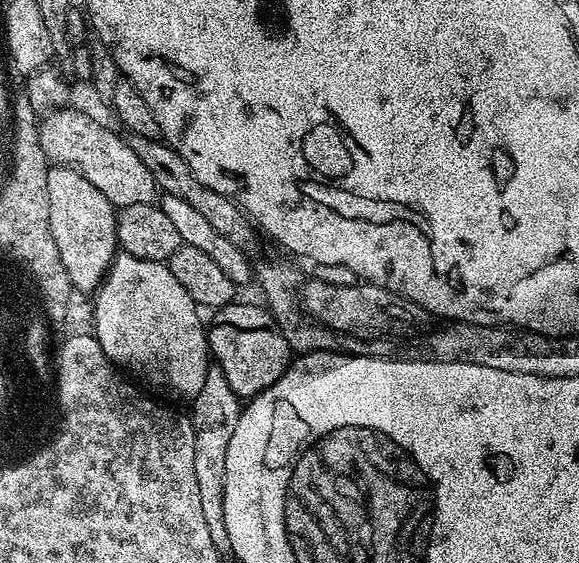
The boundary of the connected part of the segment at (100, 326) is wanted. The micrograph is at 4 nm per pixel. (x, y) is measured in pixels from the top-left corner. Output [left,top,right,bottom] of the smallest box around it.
[93,254,211,402]

